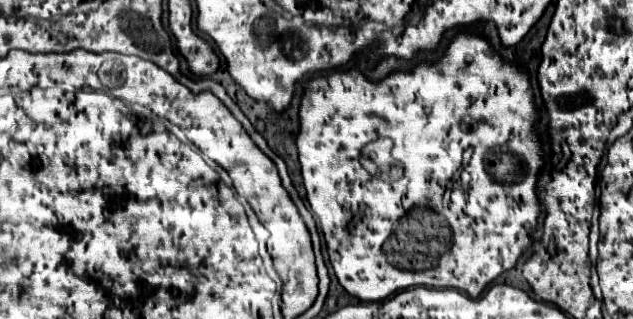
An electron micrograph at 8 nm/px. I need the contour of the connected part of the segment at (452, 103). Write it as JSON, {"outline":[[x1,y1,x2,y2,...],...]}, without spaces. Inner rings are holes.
{"outline":[[459,33,455,37,455,41,451,41,451,45,447,47,447,51,443,53,441,59,437,59,433,63,423,61,411,73,391,73,381,83,369,83,357,69,351,69,349,73,329,73,329,75,315,77,305,87,305,95,301,99,299,119,301,119,301,129,299,129,299,135,297,135,297,149,299,149,303,183,305,183,305,189,307,189,307,201,309,201,311,211,315,213,315,217,317,217,317,221,321,225,321,231,323,231,323,237,325,237,325,243,327,243,327,253,329,253,333,271,335,271,341,287,349,295,355,295,361,301,371,301,373,303,373,301,383,301,385,297,389,297,397,289,401,291,401,289,407,289,407,287,451,287,451,289,457,289,457,291,465,291,469,297,475,299,475,297,481,295,481,291,485,289,485,285,491,283,497,275,501,275,503,271,513,269,515,263,519,261,521,253,531,245,529,233,537,229,537,217,539,217,539,211,541,211,535,189,537,189,537,173,539,173,539,167,543,165,543,155,541,155,537,137,533,135,535,105,533,105,531,85,529,85,527,73,521,71,519,67,511,65,511,63,505,63,499,57,499,53,495,53,491,49,491,45,483,37,471,35,471,33],[377,137,391,137,393,139,393,143,395,143,393,157,403,167,403,177,399,181,393,181,393,183,377,183,377,179,373,179,361,167,361,163,359,163,359,151,361,151,361,147,365,143,369,143,369,141,375,141],[487,151,503,151,503,153,511,153,511,155,517,157,513,169,497,171,497,173,509,173,509,175,493,175,493,171,489,167,485,167,485,155,487,155],[427,231,431,231,433,235,441,235,441,239,435,239,435,241,445,241,445,237,449,239,449,235,451,235,449,245,445,245,445,243,431,243,433,247,427,247,427,239,425,237,431,235],[415,247,417,249,427,249,427,253,423,253,421,259,419,257,411,257,413,253,419,255,419,251,415,251]]}

